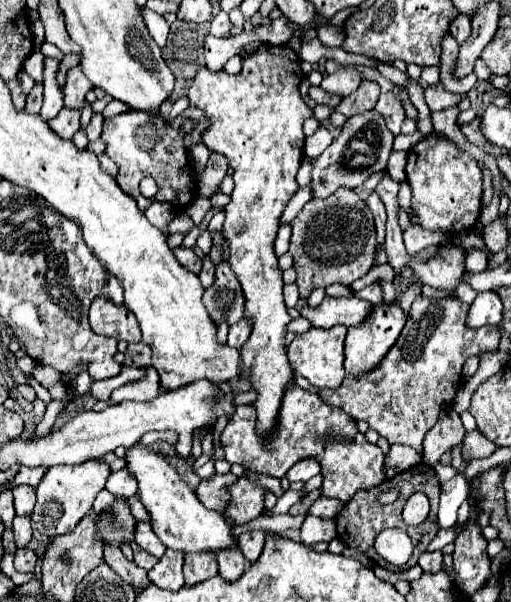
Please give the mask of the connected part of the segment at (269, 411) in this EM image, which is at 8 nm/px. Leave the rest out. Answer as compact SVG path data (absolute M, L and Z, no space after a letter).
M262 45L256 53L248 55L242 61L242 71L238 75L228 75L224 69L222 71L208 71L202 67L198 75L194 77L194 83L188 91L188 99L192 107L198 107L206 113L208 117L208 129L202 133L202 143L216 153L226 155L230 161L230 167L234 169L234 191L230 195L230 203L226 205L226 221L222 227L222 233L230 245L230 267L236 273L244 299L246 299L246 309L244 317L252 321L252 333L248 341L240 349L240 377L248 379L252 389L256 391L256 401L252 403L256 409L256 431L262 437L268 437L274 433L278 427L278 415L280 415L280 405L282 397L286 393L286 387L294 383L294 369L290 367L286 359L286 327L292 321L288 315L288 309L284 305L282 297L282 269L278 267L278 257L274 253L274 239L280 227L280 217L286 207L286 203L292 199L292 195L298 191L296 183L296 173L298 167L304 159L304 131L302 123L304 119L312 117L312 109L304 103L298 87L302 81L302 71L300 71L300 59L298 55L288 49L286 45L274 47L274 45Z

